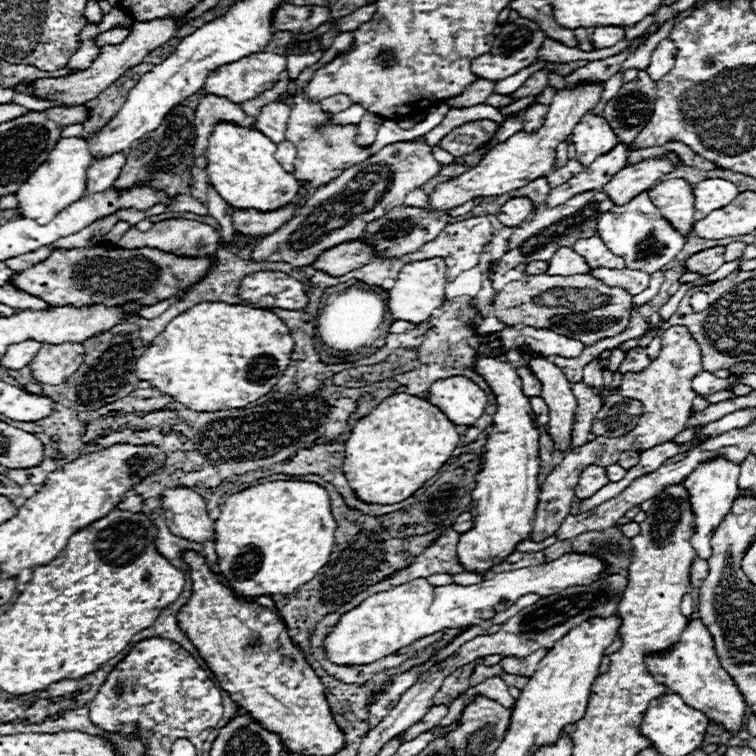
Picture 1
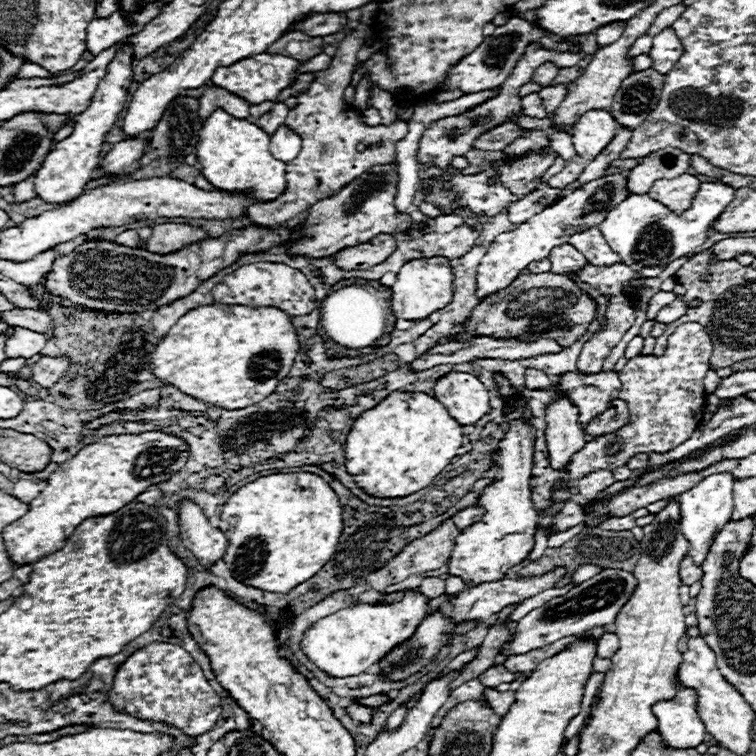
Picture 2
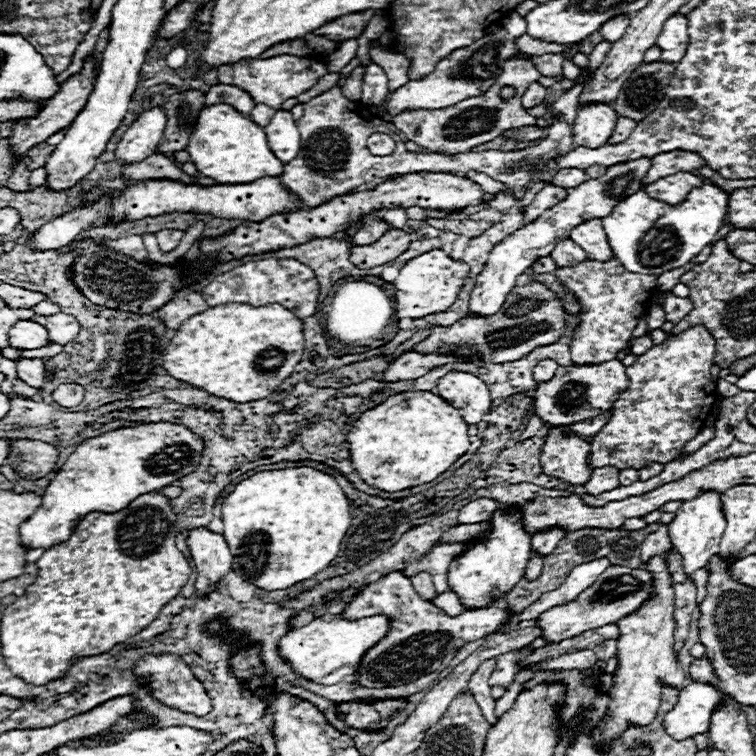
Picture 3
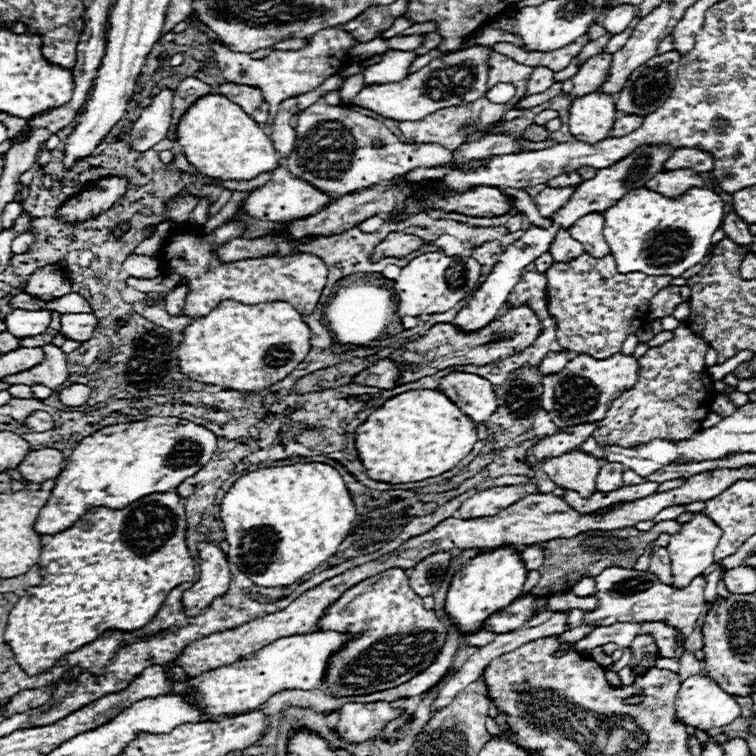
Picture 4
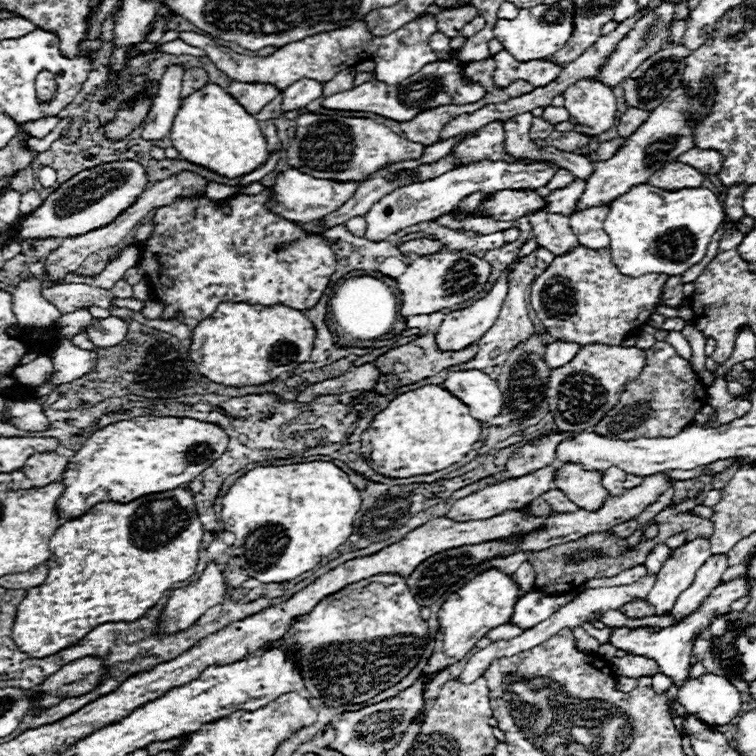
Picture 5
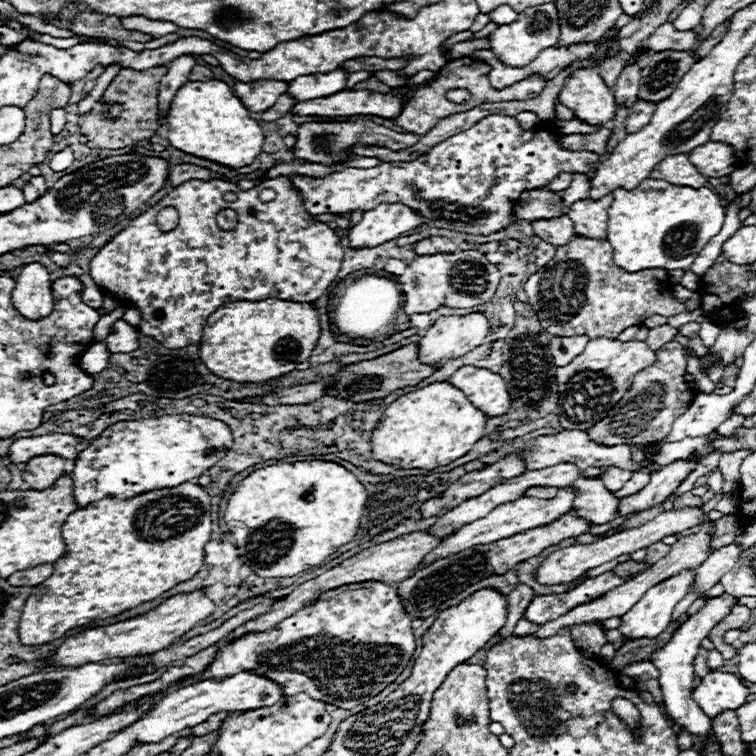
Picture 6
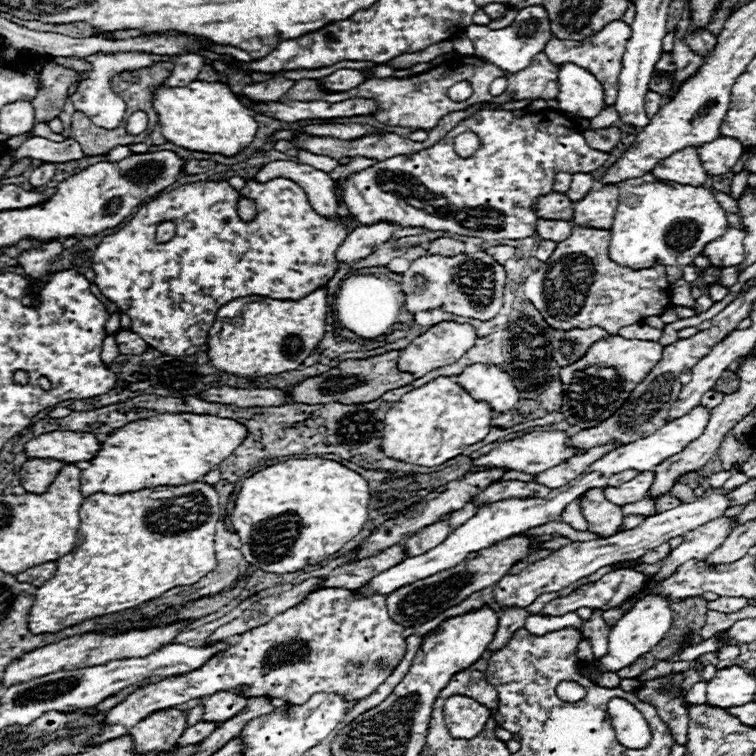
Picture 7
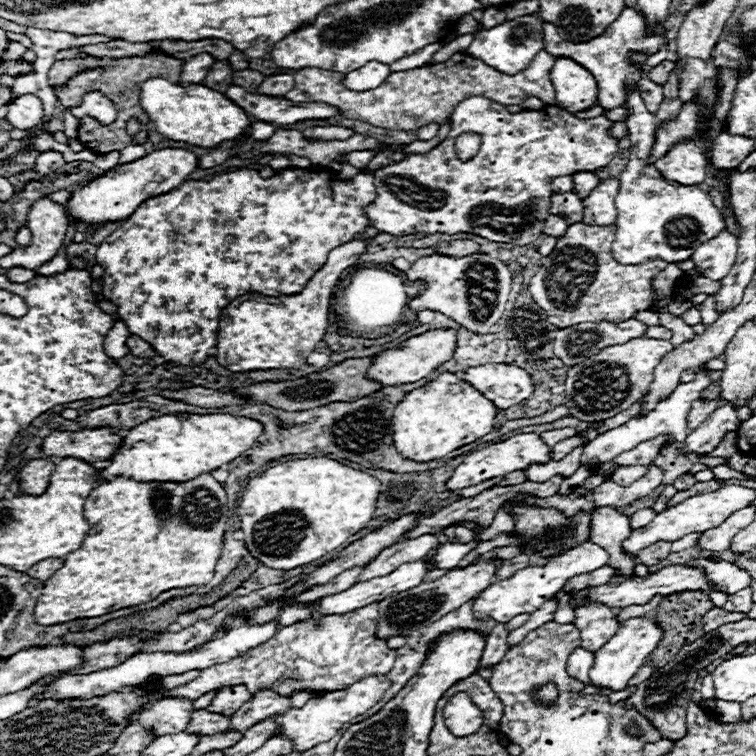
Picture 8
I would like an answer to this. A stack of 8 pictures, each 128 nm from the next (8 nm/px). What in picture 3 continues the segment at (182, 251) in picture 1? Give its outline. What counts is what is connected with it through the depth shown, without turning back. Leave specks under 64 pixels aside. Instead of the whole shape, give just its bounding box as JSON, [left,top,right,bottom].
[156,230,184,252]

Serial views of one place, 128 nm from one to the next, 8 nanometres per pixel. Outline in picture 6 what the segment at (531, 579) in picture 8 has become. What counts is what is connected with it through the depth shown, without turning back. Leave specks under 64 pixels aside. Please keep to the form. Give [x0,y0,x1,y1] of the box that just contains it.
[536,508,702,584]

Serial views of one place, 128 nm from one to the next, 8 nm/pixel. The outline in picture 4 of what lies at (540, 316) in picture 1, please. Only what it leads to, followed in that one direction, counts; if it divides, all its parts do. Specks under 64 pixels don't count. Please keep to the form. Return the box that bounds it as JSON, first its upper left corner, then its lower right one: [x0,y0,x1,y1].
[388,306,542,384]

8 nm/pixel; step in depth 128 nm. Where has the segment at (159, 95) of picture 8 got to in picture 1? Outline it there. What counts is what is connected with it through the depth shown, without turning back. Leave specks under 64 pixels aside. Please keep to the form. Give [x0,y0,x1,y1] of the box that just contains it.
[208,122,306,212]

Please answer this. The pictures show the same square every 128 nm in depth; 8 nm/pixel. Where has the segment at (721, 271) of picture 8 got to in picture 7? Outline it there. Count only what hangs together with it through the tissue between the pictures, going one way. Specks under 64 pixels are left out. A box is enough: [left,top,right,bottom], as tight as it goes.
[704,228,746,268]

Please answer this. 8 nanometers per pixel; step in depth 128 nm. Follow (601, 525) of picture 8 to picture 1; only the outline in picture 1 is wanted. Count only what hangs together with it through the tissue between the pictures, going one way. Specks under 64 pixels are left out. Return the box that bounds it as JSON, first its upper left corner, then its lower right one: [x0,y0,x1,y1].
[520,352,576,452]

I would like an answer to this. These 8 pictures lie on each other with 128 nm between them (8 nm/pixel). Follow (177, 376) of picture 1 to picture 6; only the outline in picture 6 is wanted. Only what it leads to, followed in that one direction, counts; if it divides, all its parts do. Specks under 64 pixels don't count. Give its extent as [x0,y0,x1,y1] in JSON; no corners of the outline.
[198,300,320,382]

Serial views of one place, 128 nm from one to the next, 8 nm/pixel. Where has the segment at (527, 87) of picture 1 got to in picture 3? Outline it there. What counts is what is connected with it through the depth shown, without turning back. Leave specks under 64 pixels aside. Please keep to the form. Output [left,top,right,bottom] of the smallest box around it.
[534,54,564,76]

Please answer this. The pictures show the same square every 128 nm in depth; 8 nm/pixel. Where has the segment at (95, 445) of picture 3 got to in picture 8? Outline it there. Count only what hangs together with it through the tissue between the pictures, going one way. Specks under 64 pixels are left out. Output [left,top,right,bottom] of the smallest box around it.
[96,414,264,482]

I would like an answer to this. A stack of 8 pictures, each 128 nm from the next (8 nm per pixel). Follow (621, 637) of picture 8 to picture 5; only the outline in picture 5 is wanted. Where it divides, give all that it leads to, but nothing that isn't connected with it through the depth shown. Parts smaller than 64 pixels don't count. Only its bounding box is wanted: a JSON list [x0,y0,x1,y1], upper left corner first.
[582,538,712,645]

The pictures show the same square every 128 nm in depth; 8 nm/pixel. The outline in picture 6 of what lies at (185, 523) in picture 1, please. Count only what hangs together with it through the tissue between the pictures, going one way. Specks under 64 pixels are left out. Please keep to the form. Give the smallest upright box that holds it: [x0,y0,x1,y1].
[52,588,216,668]

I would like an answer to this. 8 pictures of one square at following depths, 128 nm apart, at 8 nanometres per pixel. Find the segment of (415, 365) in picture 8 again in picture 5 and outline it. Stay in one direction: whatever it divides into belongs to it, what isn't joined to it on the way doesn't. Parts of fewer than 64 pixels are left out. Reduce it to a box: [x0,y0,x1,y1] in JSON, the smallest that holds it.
[436,274,508,350]

